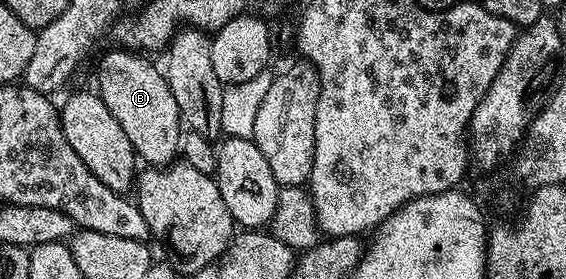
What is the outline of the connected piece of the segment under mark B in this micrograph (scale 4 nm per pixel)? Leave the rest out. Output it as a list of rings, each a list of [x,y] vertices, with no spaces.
[[[123,47],[115,48],[101,59],[96,69],[95,92],[100,94],[102,103],[110,107],[110,115],[118,119],[122,131],[126,131],[126,139],[130,139],[137,158],[145,166],[170,165],[180,153],[182,115],[178,103],[174,103],[168,80],[157,66],[155,69],[144,58],[147,56]]]

